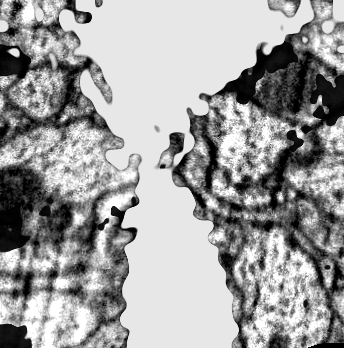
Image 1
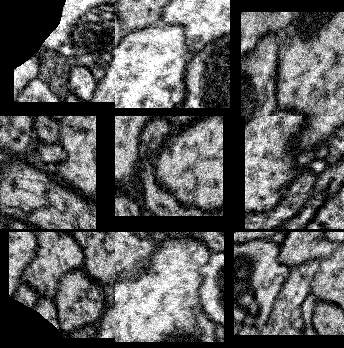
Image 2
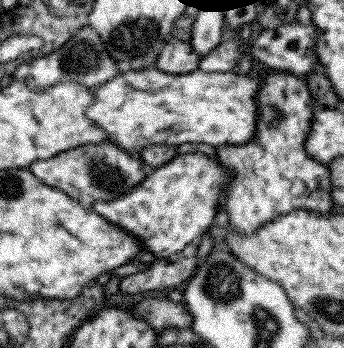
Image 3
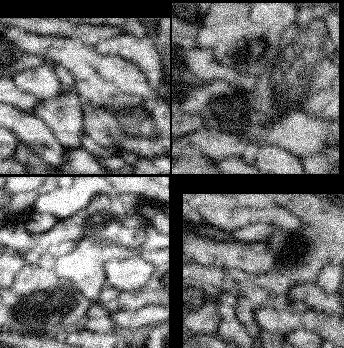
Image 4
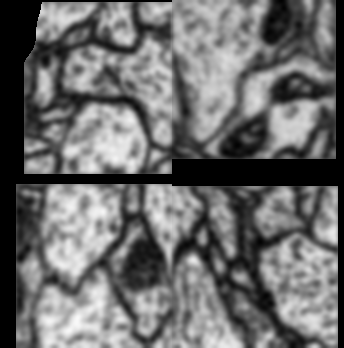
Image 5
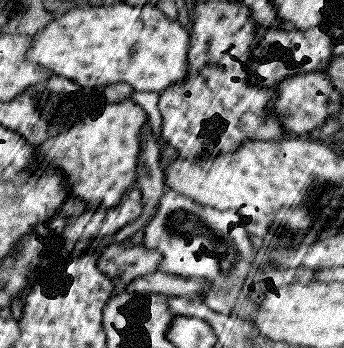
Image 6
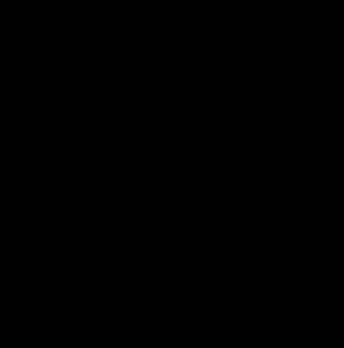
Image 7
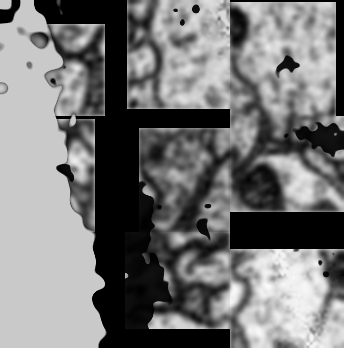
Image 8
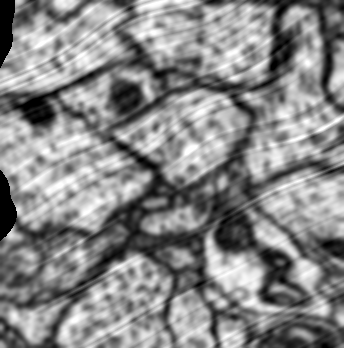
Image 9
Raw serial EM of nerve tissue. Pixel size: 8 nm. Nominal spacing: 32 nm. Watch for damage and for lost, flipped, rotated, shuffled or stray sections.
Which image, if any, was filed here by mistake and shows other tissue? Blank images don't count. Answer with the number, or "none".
4

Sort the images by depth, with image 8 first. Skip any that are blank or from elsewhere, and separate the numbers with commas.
8, 9, 3, 5, 6, 1, 2

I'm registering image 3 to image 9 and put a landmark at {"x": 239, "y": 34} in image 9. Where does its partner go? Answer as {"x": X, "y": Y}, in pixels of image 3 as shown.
{"x": 218, "y": 99}

